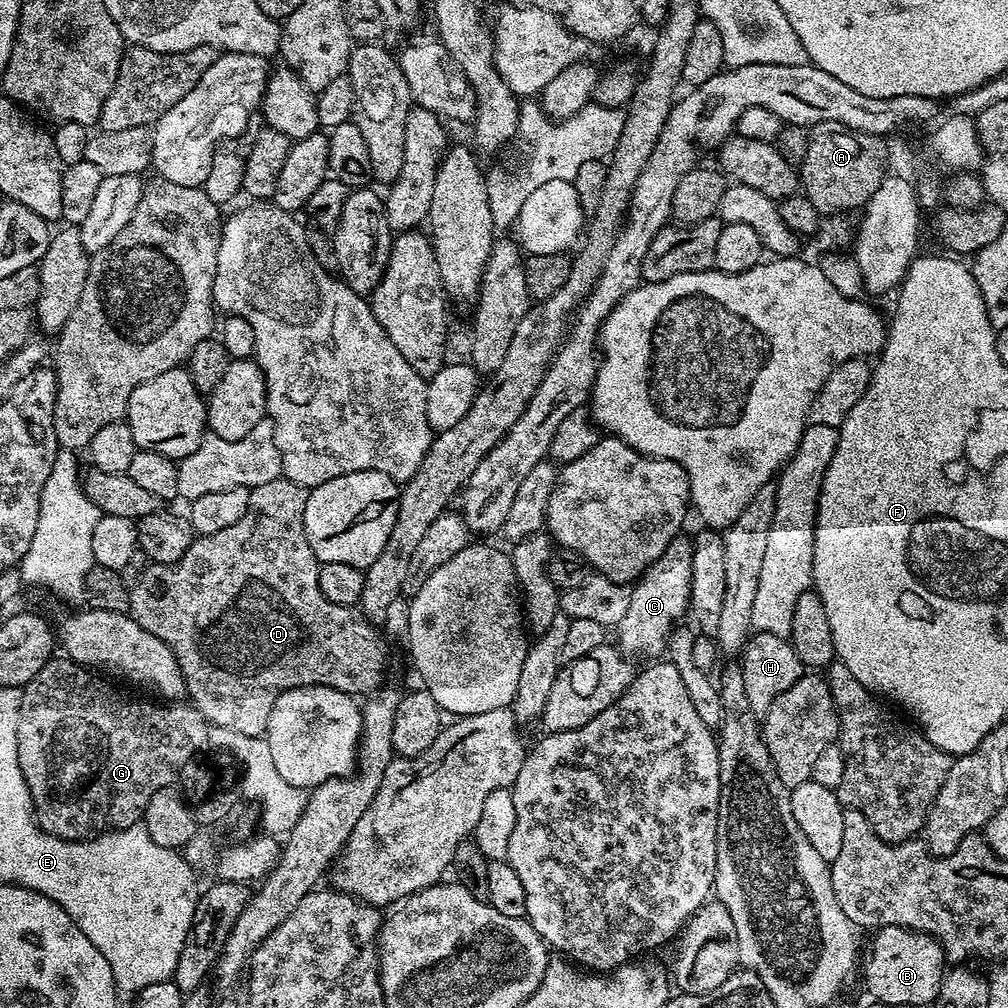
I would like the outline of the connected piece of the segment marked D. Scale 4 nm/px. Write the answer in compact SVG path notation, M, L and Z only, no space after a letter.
M283 478L251 489L248 512L242 514L242 518L238 518L234 526L226 526L226 530L218 530L215 534L196 536L190 550L182 554L177 564L149 563L136 584L130 588L127 615L131 616L134 622L138 622L142 630L150 630L150 634L154 634L154 638L164 642L174 654L184 675L184 691L187 699L193 708L202 713L209 725L226 726L238 734L264 736L268 730L270 710L278 694L286 690L302 686L330 686L334 690L348 693L353 698L364 698L375 693L385 683L384 671L388 668L388 644L380 637L380 632L376 629L379 627L369 620L359 607L338 606L330 602L318 586L321 563L317 560L314 550L310 550L310 542L306 538L304 525L308 493L309 489L303 488L301 484L295 484L292 480Z

